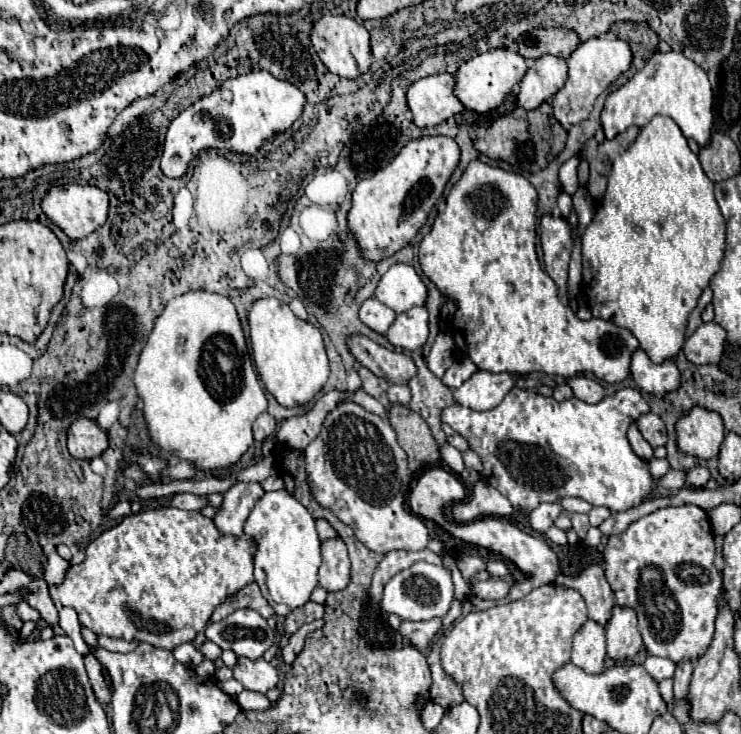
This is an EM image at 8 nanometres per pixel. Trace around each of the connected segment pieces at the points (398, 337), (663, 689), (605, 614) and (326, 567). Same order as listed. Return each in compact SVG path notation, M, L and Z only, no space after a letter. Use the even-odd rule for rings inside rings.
M416 306L406 314L396 316L386 336L396 348L408 352L420 350L428 340L428 310L424 306Z
M672 678L664 679L659 683L659 693L663 700L666 702L668 709L671 707L673 702L673 680Z
M598 564L588 566L578 576L578 582L570 582L570 588L578 590L582 598L586 600L588 618L598 622L600 626L606 626L614 608L614 592L610 590L610 584L606 582L602 566Z
M334 538L322 544L320 586L326 592L344 590L350 584L350 560L342 538Z

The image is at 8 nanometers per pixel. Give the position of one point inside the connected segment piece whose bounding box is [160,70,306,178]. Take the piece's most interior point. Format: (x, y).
(240, 117)

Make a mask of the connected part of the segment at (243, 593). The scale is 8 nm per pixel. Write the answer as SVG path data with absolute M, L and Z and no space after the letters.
M254 582L254 584L248 584L246 588L242 588L238 594L230 596L222 606L218 606L218 610L212 614L212 622L218 622L218 620L230 616L230 614L232 614L234 610L238 610L238 608L252 608L252 610L256 610L258 614L262 614L264 618L274 616L274 610L268 606L268 602L266 602L266 598L262 596L258 584Z

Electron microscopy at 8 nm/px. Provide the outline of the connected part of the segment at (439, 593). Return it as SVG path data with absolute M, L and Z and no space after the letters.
M416 562L408 570L398 572L386 586L382 594L380 608L388 614L396 614L400 620L412 620L412 622L424 622L434 616L444 616L450 608L450 602L454 600L454 584L446 568L434 566L428 562Z

